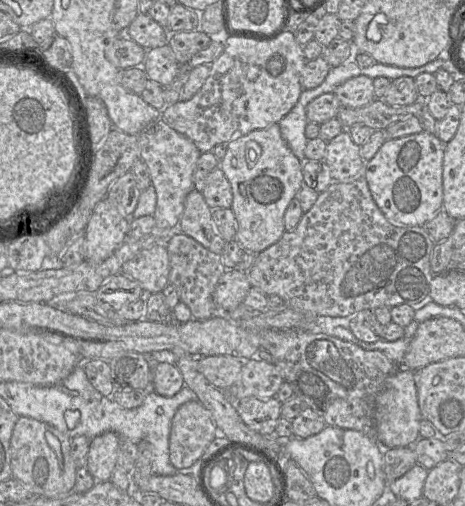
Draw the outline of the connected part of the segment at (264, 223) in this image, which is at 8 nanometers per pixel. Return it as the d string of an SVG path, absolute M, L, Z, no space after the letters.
M279 124L254 130L247 135L236 131L228 142L219 168L229 181L233 194L231 209L238 222L235 241L246 251L260 253L278 242L284 234L284 215L290 201L303 186L302 161L284 141Z

